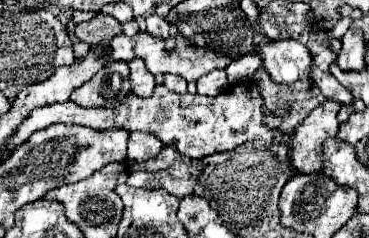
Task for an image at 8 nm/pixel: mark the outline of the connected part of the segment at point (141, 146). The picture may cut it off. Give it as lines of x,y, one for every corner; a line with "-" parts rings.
131,133
129,137
129,151
127,151
127,169
133,163
147,161
151,157
157,157
157,153
163,149
161,141
153,137
153,133

